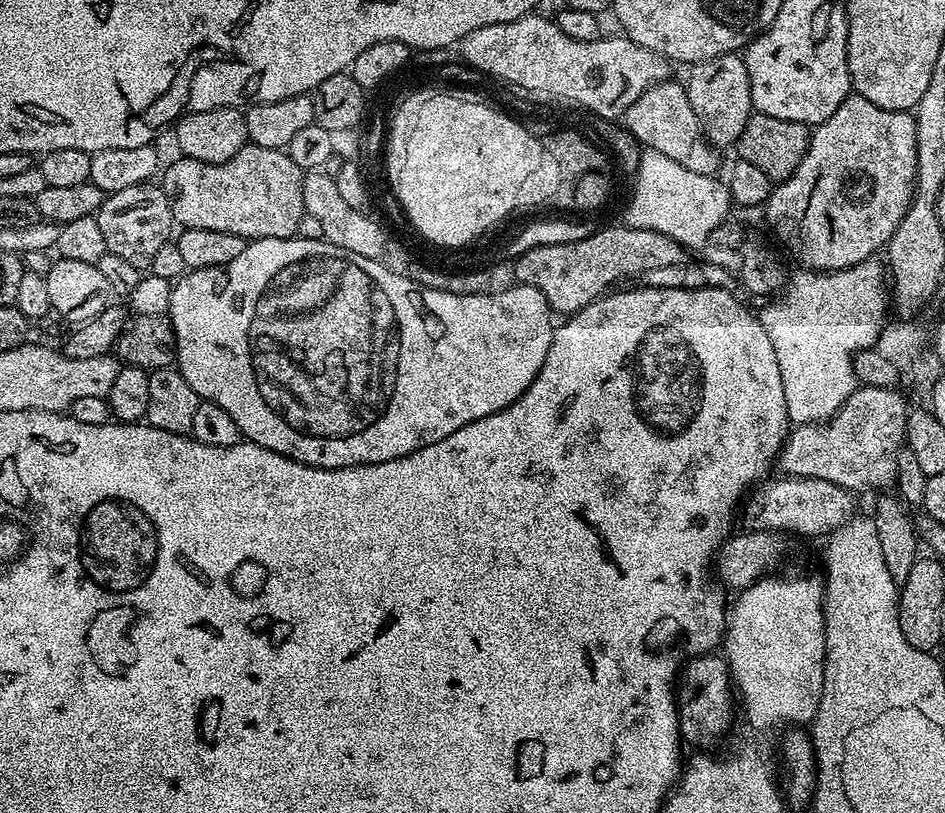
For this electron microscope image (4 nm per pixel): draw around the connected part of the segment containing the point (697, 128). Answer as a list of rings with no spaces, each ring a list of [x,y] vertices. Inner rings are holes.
[[[669,78],[647,88],[642,98],[625,110],[623,127],[647,151],[666,154],[666,158],[674,158],[678,166],[686,166],[686,170],[694,170],[694,174],[716,176],[720,168],[720,156],[716,153],[719,151],[704,135],[700,116],[694,106],[690,106],[687,87],[683,83],[675,84],[674,80]]]

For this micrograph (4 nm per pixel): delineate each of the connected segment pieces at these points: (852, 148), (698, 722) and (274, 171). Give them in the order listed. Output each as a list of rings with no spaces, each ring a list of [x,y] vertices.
[[[850,94],[826,118],[826,122],[815,125],[811,129],[808,142],[808,152],[802,158],[802,162],[794,170],[789,180],[781,180],[773,187],[768,195],[767,204],[763,205],[762,212],[768,215],[768,224],[776,231],[776,236],[792,251],[796,260],[801,260],[803,267],[817,272],[837,272],[843,268],[849,268],[855,264],[861,264],[863,260],[871,259],[877,255],[876,251],[887,245],[888,239],[894,234],[894,230],[902,222],[906,210],[912,201],[912,193],[916,190],[916,118],[912,112],[895,112],[894,110],[882,110],[882,106],[874,106],[874,102],[866,102],[866,98]]]
[[[720,654],[691,657],[679,673],[675,694],[683,743],[693,744],[696,750],[712,750],[708,748],[714,747],[727,734],[728,727],[732,724],[734,685],[727,659]]]
[[[249,142],[242,150],[238,150],[238,154],[234,154],[234,158],[221,164],[176,158],[176,161],[168,169],[166,168],[163,169],[165,172],[162,187],[170,202],[173,221],[181,229],[218,230],[222,234],[238,234],[249,242],[262,238],[290,240],[297,235],[298,222],[306,215],[302,198],[305,173],[298,166],[294,166],[287,151]]]

